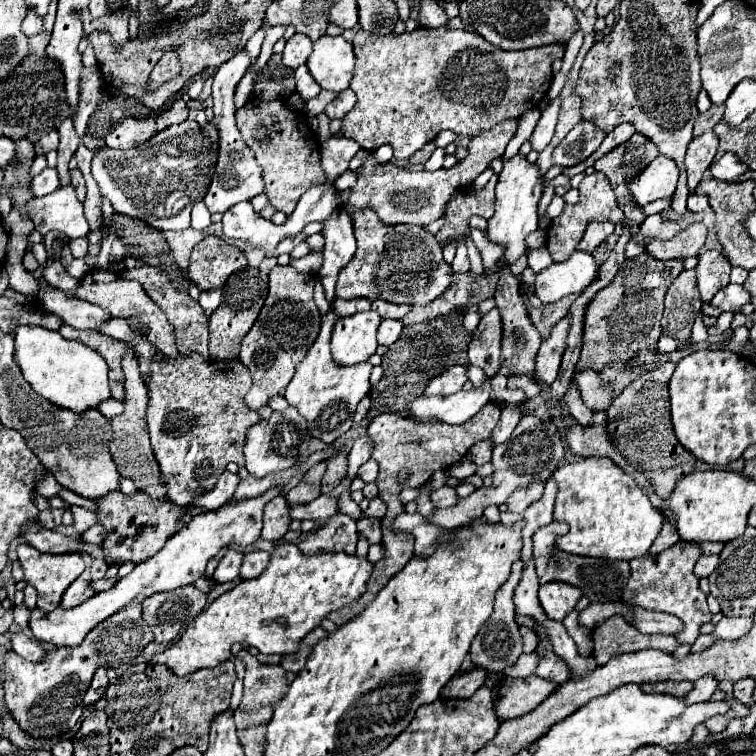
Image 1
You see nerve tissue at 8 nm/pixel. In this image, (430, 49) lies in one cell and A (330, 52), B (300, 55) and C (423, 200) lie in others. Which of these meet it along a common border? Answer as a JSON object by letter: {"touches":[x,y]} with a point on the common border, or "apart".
{"A":{"touches":[354,64]},"B":"apart","C":{"touches":[493,126]}}

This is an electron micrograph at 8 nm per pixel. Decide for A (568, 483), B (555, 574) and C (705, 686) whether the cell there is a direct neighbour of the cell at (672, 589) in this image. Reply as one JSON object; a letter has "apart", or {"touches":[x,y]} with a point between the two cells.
{"A":{"touches":[639,556]},"B":{"touches":[627,580]},"C":"apart"}

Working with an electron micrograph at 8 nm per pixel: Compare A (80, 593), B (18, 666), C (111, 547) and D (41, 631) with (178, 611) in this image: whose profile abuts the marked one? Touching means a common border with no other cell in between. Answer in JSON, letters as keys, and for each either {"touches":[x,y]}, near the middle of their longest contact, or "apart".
{"A":"apart","B":{"touches":[145,621]},"C":"apart","D":{"touches":[167,591]}}

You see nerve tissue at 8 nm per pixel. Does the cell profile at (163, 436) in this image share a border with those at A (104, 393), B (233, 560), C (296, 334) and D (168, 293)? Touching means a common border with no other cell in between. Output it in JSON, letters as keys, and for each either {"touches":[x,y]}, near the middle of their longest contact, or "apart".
{"A":"apart","B":"apart","C":{"touches":[250,385]},"D":{"touches":[196,352]}}

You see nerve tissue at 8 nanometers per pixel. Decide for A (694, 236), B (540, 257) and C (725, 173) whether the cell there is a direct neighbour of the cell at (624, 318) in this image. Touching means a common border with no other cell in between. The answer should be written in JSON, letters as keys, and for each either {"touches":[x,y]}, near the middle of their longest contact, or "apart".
{"A":{"touches":[661,258]},"B":"apart","C":"apart"}

